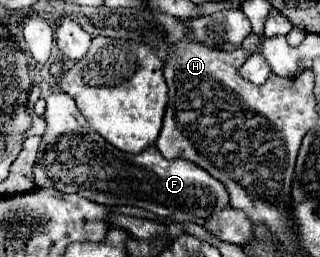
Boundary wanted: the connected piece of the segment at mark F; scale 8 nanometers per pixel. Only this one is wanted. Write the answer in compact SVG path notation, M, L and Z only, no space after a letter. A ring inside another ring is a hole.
M55 92L45 100L47 130L37 152L35 186L79 194L99 204L139 206L159 218L185 212L205 220L211 214L229 208L229 192L223 184L193 162L185 158L167 160L155 146L149 146L139 154L125 154L87 126L87 120L81 116L71 96Z

